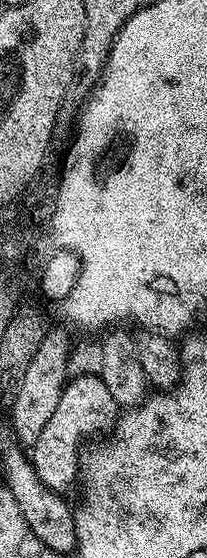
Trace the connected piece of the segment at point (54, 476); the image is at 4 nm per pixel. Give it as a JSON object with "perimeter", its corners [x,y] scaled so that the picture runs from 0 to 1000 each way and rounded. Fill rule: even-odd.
{"perimeter":[[[473,668],[382,670],[338,679],[309,690],[304,708],[275,724],[275,738],[237,746],[217,758],[217,767],[179,781],[169,797],[145,801],[140,819],[169,835],[169,844],[208,866],[242,878],[309,882],[343,869],[367,869],[391,849],[391,806],[382,797],[401,792],[415,778],[440,778],[454,771],[531,772],[556,762],[560,749],[585,740],[585,729],[546,717],[527,704],[527,695],[507,695],[498,679]]]}

